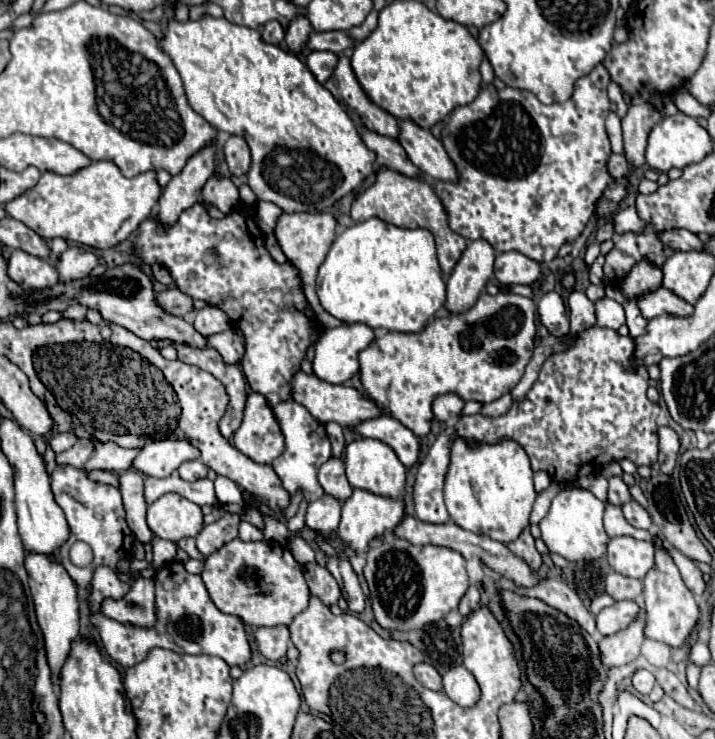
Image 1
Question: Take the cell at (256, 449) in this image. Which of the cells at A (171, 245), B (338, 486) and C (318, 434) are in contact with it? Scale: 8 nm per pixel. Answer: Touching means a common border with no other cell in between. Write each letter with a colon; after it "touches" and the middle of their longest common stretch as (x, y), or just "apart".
A: touches (263, 397)
B: apart
C: touches (281, 433)

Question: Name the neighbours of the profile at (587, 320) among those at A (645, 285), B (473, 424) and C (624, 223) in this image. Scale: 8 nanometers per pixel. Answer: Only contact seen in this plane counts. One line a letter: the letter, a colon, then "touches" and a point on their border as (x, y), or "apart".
A: apart
B: touches (586, 329)
C: apart

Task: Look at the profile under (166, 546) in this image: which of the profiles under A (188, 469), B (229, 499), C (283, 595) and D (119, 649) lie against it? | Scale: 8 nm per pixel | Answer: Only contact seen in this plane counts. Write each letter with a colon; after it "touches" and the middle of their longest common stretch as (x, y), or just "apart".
A: apart
B: apart
C: apart
D: touches (167, 563)

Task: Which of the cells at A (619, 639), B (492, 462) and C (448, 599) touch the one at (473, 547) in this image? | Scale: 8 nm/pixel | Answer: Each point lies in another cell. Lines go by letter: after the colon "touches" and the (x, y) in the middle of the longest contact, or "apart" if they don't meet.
A: apart
B: touches (477, 533)
C: touches (428, 544)

